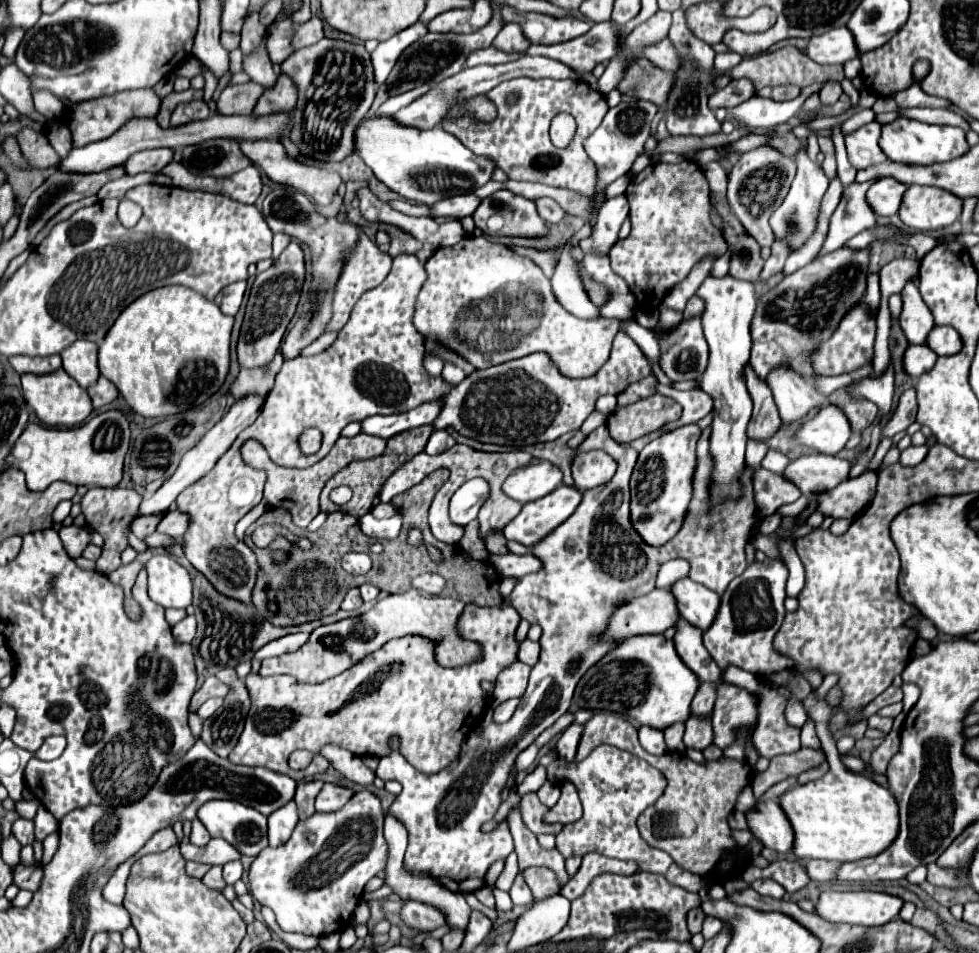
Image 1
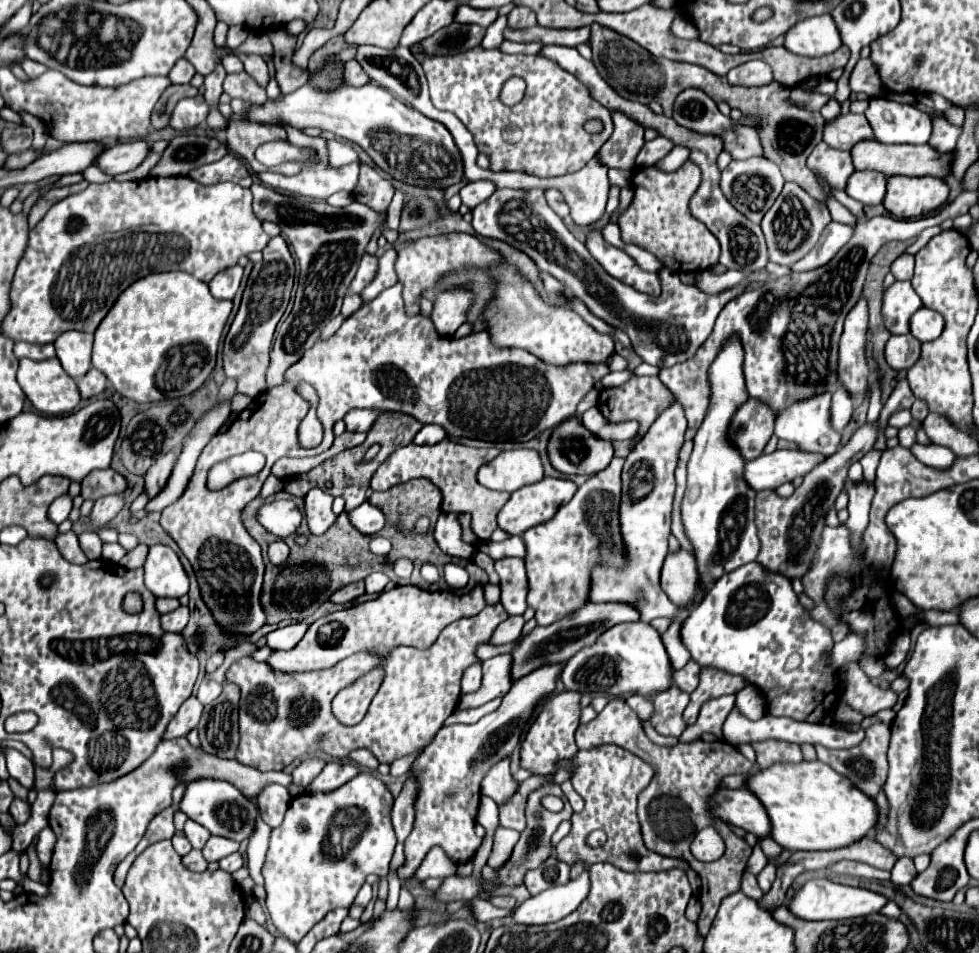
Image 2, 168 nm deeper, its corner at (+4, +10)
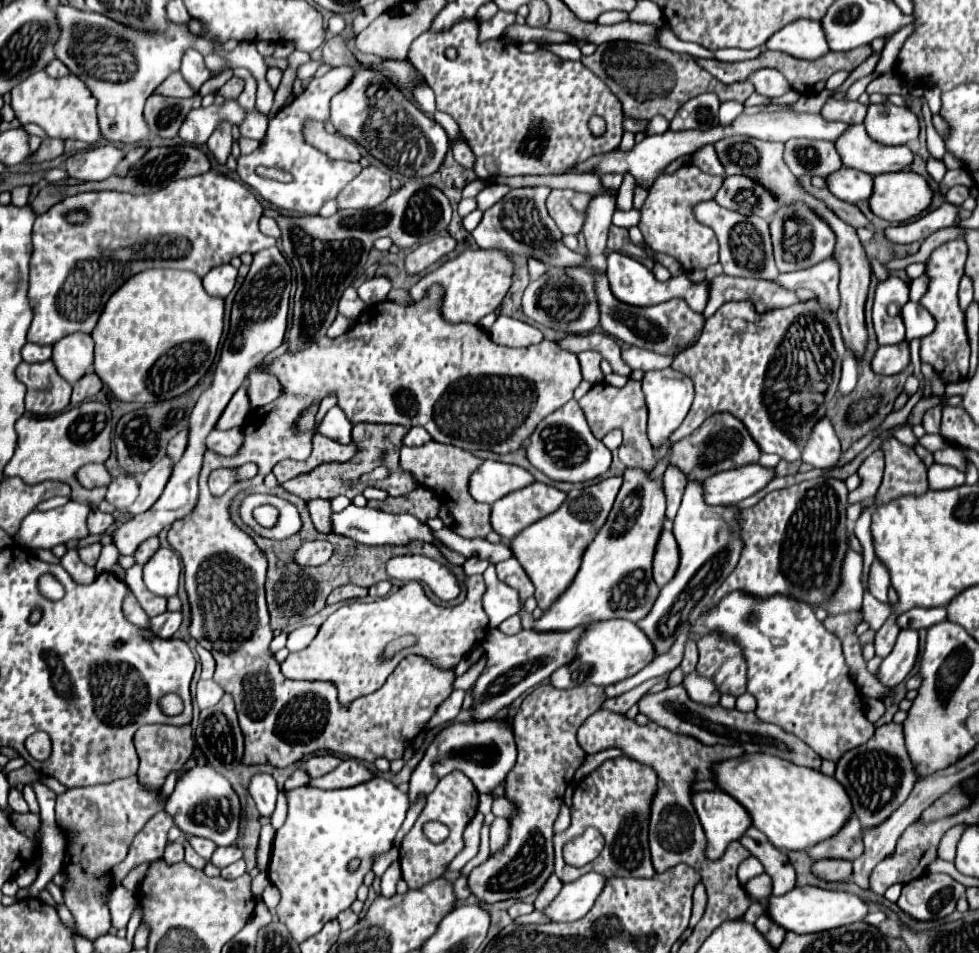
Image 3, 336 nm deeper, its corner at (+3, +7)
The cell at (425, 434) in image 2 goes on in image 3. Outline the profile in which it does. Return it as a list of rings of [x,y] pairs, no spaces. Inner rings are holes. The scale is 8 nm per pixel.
[[[411,428],[405,436],[405,446],[423,446],[427,442],[431,442],[433,438],[429,436],[429,432],[425,428]]]

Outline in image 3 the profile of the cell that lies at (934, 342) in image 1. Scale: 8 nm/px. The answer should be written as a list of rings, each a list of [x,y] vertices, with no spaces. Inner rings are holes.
[[[907,302],[907,306],[901,310],[901,316],[907,328],[907,340],[929,336],[937,324],[935,318],[917,302]]]

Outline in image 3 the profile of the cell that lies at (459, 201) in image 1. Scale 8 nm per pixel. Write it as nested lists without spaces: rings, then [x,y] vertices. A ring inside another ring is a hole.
[[[489,184],[489,186],[485,186],[485,188],[475,196],[477,208],[479,208],[479,210],[491,208],[491,206],[493,206],[495,202],[499,202],[507,192],[509,192],[509,186],[505,186],[505,184]]]

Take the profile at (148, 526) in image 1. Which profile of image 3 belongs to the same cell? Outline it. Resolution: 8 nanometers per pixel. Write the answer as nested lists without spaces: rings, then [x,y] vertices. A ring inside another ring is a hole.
[[[183,430],[181,434],[177,434],[177,436],[169,442],[169,446],[167,446],[167,454],[169,454],[169,458],[173,460],[173,464],[177,464],[177,462],[181,460],[181,456],[183,456],[183,452],[185,452],[185,446],[187,446],[187,430]]]

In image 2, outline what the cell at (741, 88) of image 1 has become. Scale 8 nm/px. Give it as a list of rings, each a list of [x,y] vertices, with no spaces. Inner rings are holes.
[[[748,61],[740,67],[734,67],[730,73],[728,73],[728,81],[732,85],[766,85],[766,83],[772,83],[774,81],[774,75],[772,75],[772,69],[768,63],[764,61]]]

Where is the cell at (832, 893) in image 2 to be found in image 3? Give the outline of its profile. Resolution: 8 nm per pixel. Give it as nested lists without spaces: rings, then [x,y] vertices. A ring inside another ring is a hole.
[[[797,886],[789,894],[771,896],[767,900],[767,906],[769,914],[773,914],[773,920],[779,926],[783,926],[785,930],[793,930],[797,934],[823,932],[837,926],[847,926],[857,920],[863,920],[869,914],[869,904],[863,902],[859,896],[845,890],[829,890],[819,886]]]

